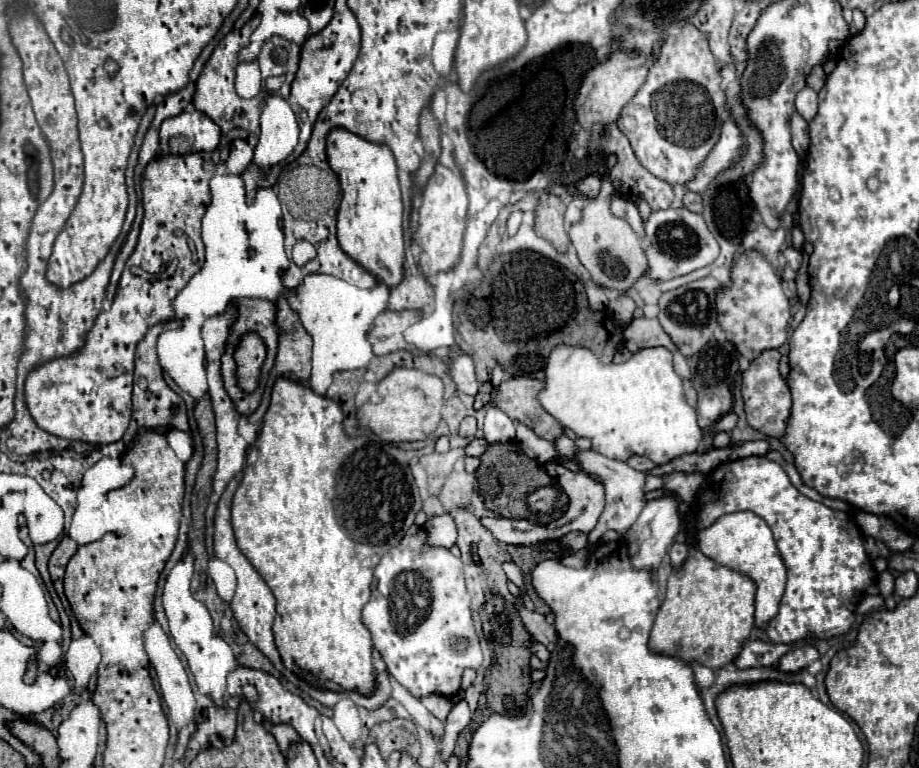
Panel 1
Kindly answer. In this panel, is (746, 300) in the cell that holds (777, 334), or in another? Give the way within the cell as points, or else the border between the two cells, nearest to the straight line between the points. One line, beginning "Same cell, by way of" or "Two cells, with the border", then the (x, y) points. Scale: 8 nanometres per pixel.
Same cell, by way of (773, 308)

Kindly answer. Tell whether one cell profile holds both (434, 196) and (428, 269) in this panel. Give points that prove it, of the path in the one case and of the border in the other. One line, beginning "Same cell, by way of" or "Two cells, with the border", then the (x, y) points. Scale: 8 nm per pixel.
Same cell, by way of (442, 233)

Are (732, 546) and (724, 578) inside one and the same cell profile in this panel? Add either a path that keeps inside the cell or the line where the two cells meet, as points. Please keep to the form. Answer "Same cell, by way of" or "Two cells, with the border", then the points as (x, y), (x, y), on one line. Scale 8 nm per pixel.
Two cells, with the border (703, 553), (705, 557), (709, 557), (715, 563), (719, 563), (719, 565), (731, 569), (731, 571), (737, 571), (741, 575), (746, 575), (752, 581)

